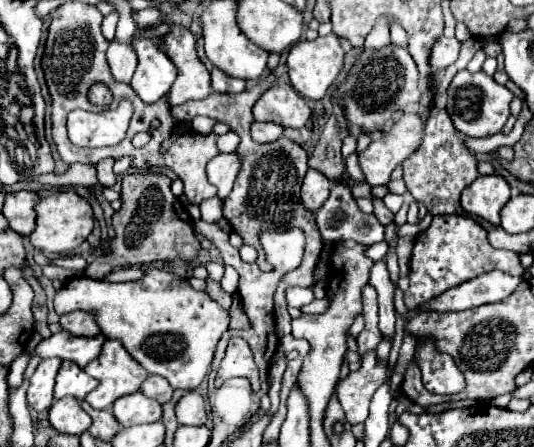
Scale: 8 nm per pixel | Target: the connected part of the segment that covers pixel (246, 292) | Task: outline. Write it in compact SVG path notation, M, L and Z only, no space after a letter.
M199 220L199 222L195 222L195 232L201 232L205 238L209 238L209 240L219 248L219 252L221 252L221 256L223 256L223 262L229 264L229 266L233 266L233 268L239 272L239 276L241 276L241 278L239 278L239 288L237 288L237 292L239 292L241 304L243 304L243 308L245 308L245 312L247 312L247 316L249 316L249 320L251 320L251 324L253 324L251 330L241 332L241 338L251 346L251 350L253 350L253 354L255 354L255 358L257 358L257 364L259 364L259 370L261 370L261 382L263 382L263 384L261 384L259 396L255 394L255 398L261 398L263 394L267 394L267 370L269 370L271 358L273 358L273 354L275 354L275 350L277 350L277 342L279 342L279 338L277 338L277 334L275 334L275 320L273 320L273 294L275 294L277 282L279 282L287 272L293 270L275 270L274 266L273 271L263 272L257 264L245 264L245 262L241 260L241 256L239 256L239 250L235 250L235 248L229 244L229 234L223 232L217 224L207 224L207 222Z

